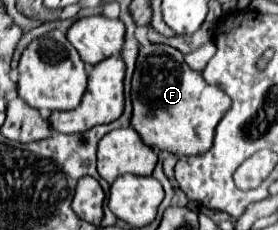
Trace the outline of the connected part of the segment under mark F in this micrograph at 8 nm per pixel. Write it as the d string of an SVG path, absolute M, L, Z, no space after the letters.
M152 43L140 47L132 77L130 125L148 147L176 157L206 153L206 149L212 147L214 129L230 105L230 97L216 85L206 83L202 73L190 69L178 49Z

